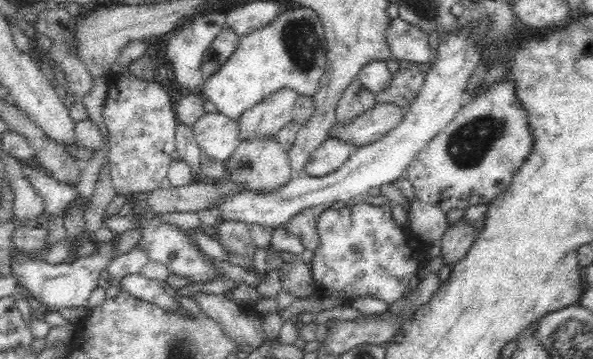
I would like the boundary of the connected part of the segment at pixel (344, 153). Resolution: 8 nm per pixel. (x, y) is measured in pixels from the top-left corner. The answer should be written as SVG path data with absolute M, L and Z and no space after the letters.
M329 137L311 154L303 171L309 176L325 176L345 164L352 152L350 144Z

